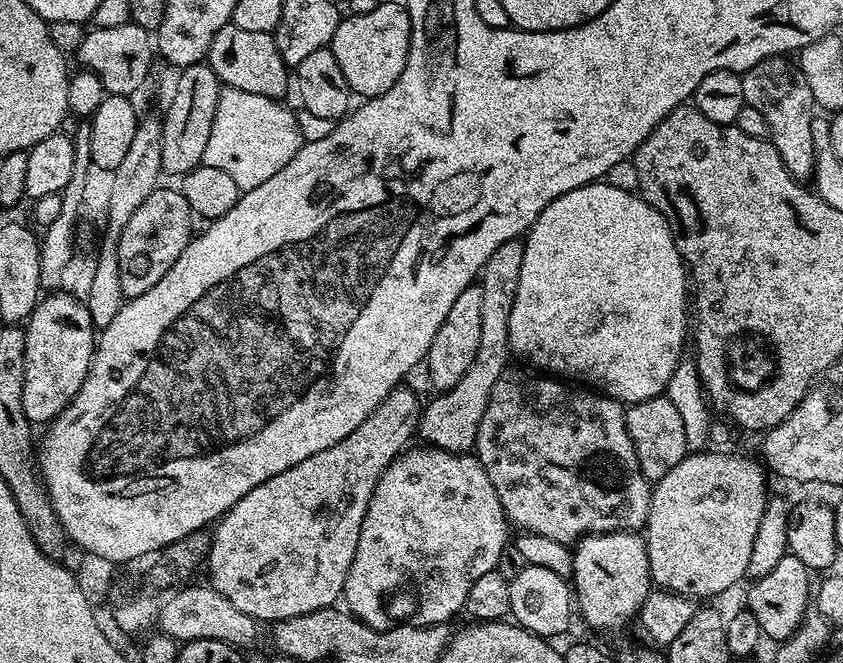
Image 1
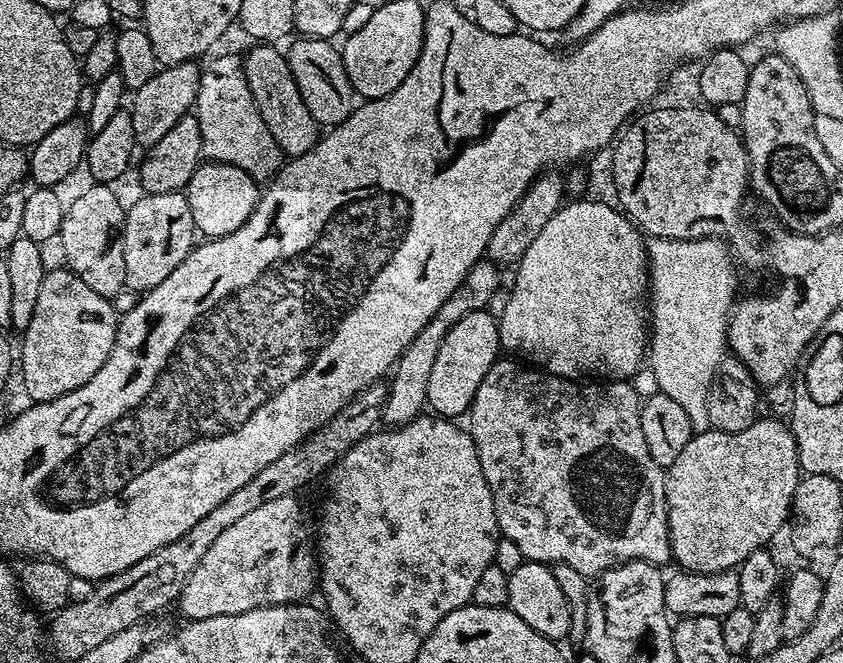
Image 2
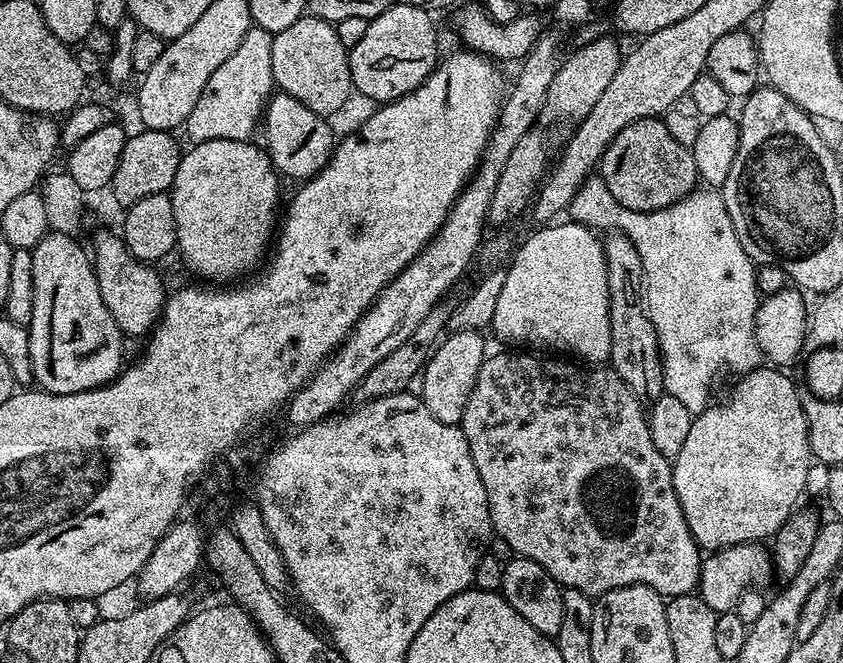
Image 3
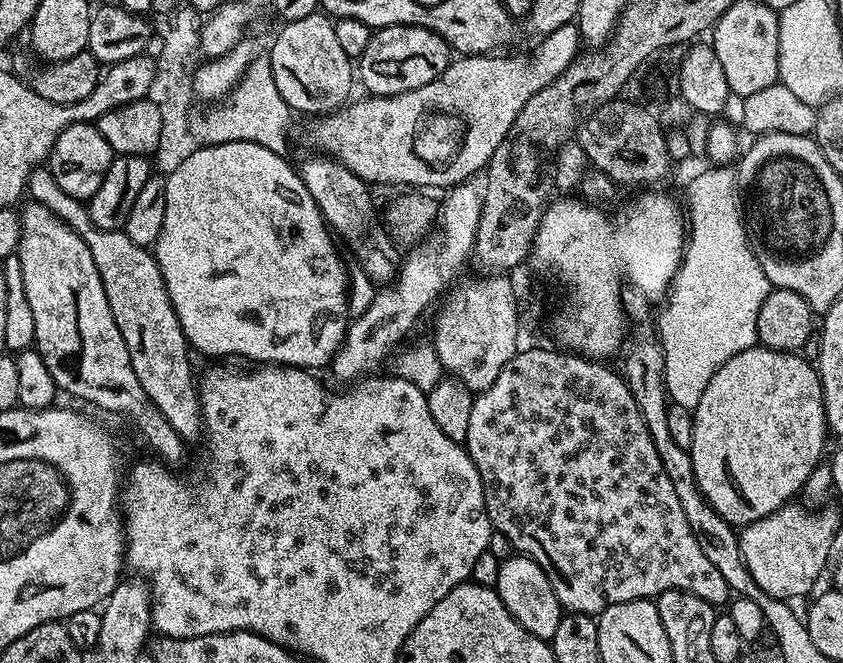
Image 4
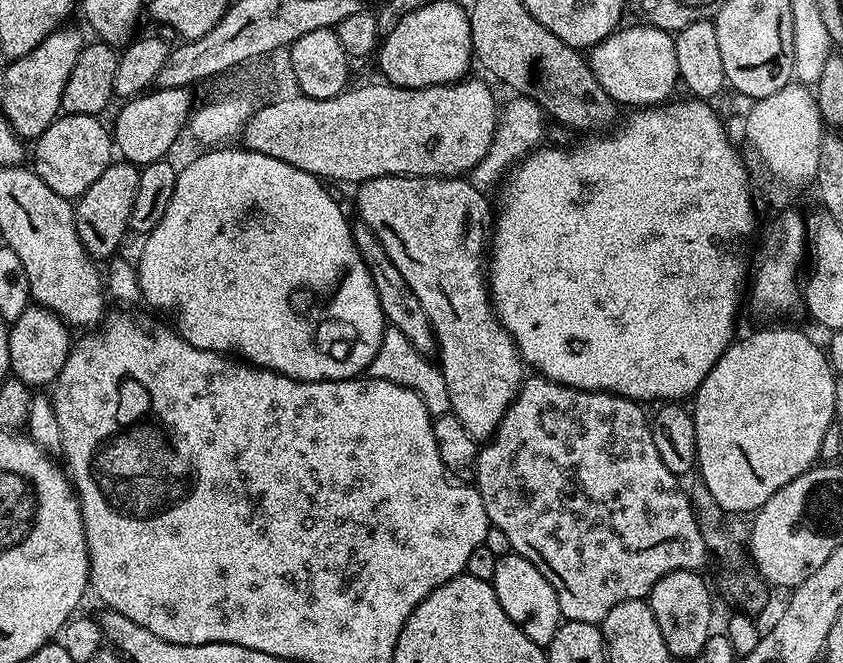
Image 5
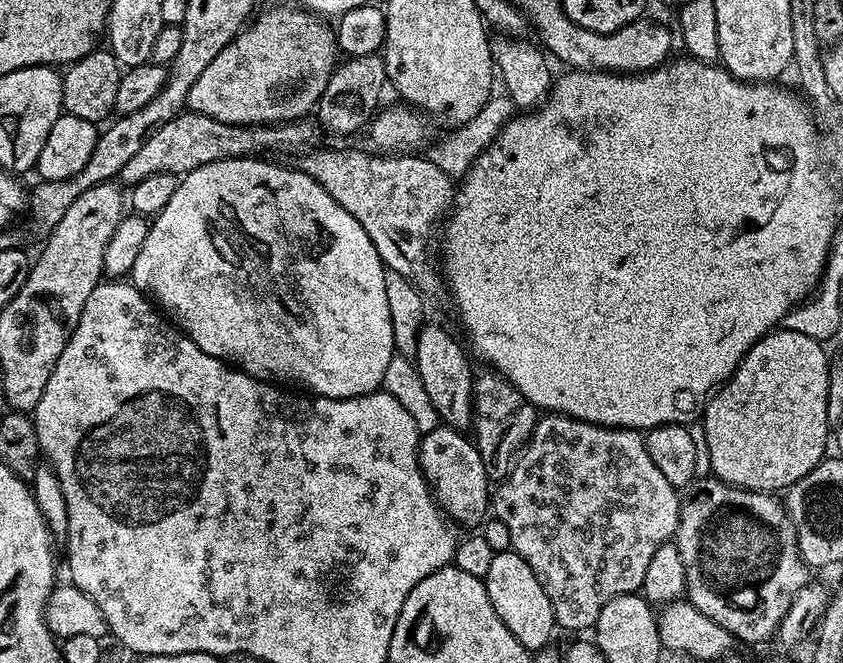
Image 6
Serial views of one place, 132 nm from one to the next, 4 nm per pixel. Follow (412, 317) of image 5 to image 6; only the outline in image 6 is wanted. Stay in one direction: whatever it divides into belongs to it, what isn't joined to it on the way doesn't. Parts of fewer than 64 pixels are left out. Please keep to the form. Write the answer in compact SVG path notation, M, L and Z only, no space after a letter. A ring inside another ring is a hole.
M425 323L418 334L414 363L426 392L434 404L441 421L447 427L468 430L473 427L474 367L468 361L465 345L455 340L440 324Z

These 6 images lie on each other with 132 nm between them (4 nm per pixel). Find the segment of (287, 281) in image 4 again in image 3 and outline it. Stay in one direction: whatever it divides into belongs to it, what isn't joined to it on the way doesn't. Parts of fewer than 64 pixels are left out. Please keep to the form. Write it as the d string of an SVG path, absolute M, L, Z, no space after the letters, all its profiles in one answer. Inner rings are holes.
M201 140L191 147L189 152L187 149L181 155L178 174L170 189L176 223L176 248L184 255L189 270L205 276L208 279L205 281L232 282L243 272L251 273L251 268L265 259L266 249L278 224L281 181L267 151L263 147L255 148L248 140Z

